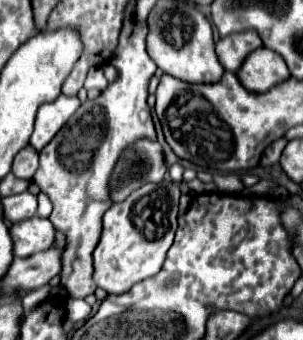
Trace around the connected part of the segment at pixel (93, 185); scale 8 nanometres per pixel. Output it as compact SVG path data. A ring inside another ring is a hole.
M134 20L124 24L120 44L112 56L112 64L120 74L118 80L96 100L86 100L68 124L64 124L64 128L40 150L40 166L32 178L54 206L50 222L66 238L60 256L60 286L66 288L72 298L86 298L96 290L96 284L92 282L92 252L100 240L102 216L112 204L110 178L116 162L122 158L124 150L138 140L156 140L154 122L146 104L148 80L156 72L156 64L146 52L146 32L146 24L136 24Z

